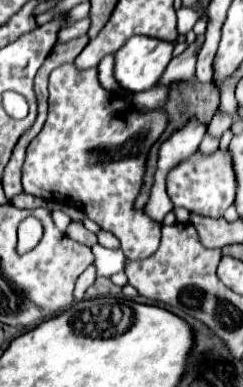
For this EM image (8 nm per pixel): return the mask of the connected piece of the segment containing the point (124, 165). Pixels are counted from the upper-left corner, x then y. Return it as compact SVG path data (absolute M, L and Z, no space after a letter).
M63 64L49 76L49 116L43 130L37 134L37 142L33 138L27 148L21 180L23 192L79 208L89 220L119 238L127 260L143 260L159 248L161 224L145 216L143 210L133 210L133 202L143 184L147 152L163 134L165 126L167 116L163 112L149 112L143 116L135 114L131 108L123 112L123 100L99 86L97 68L77 70L73 64Z

